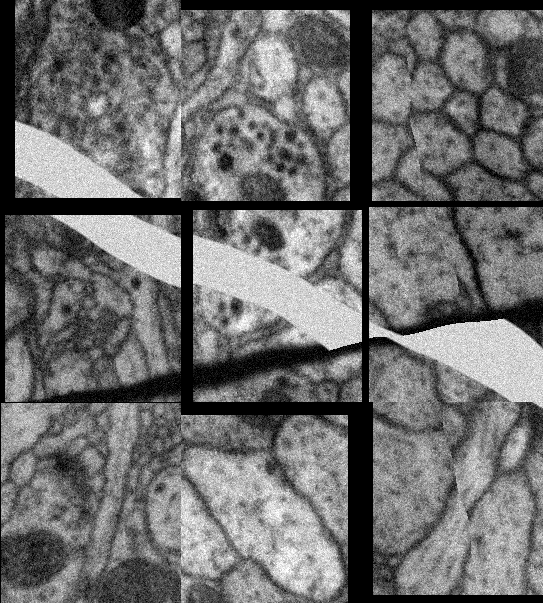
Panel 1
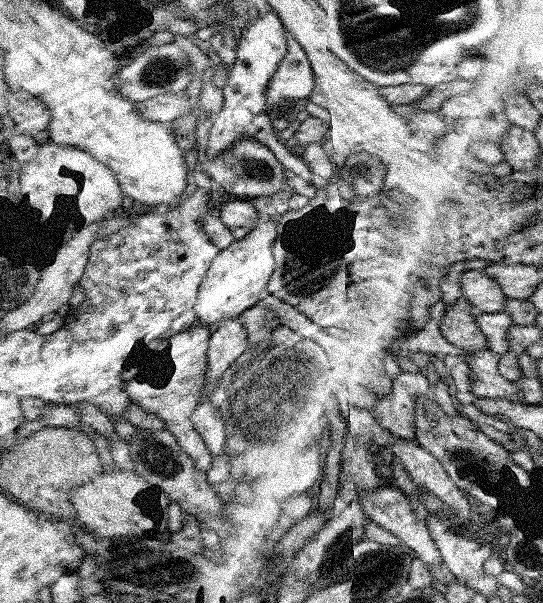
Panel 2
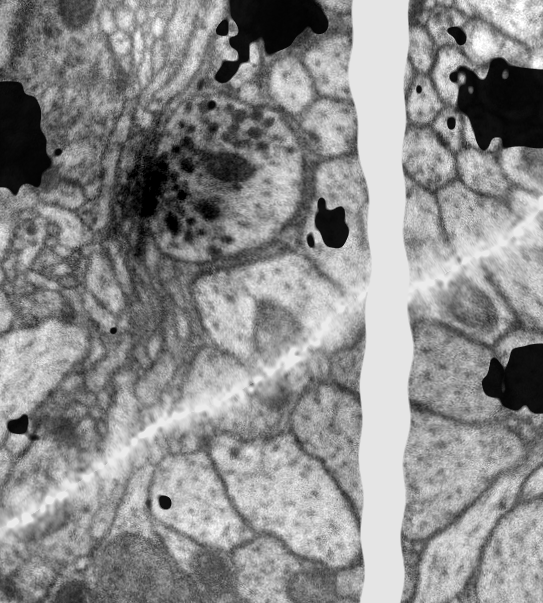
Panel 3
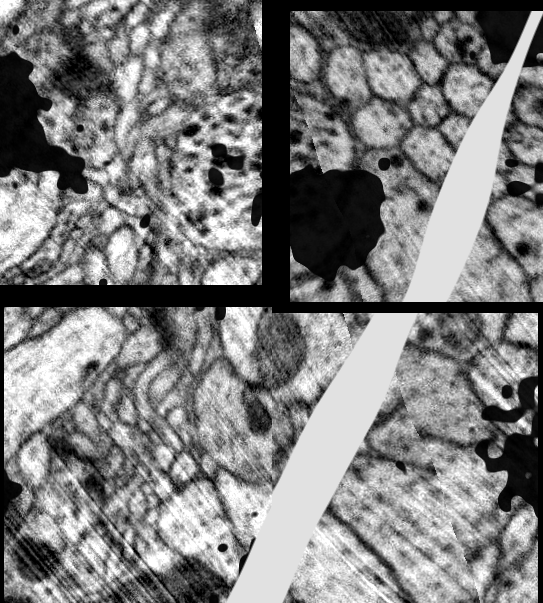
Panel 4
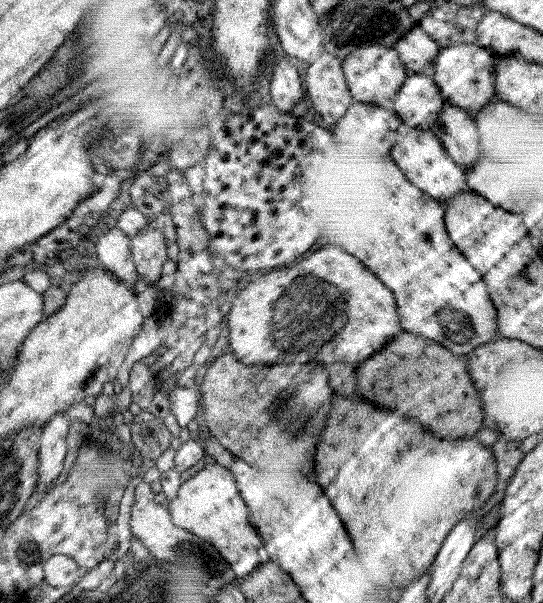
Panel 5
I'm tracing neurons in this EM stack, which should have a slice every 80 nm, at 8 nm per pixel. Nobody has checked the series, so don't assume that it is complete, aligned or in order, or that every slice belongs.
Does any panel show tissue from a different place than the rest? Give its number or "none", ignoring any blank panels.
2

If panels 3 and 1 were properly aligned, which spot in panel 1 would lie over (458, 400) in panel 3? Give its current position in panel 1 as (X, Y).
(409, 409)

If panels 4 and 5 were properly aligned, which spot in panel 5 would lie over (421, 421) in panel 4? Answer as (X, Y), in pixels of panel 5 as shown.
(414, 402)

